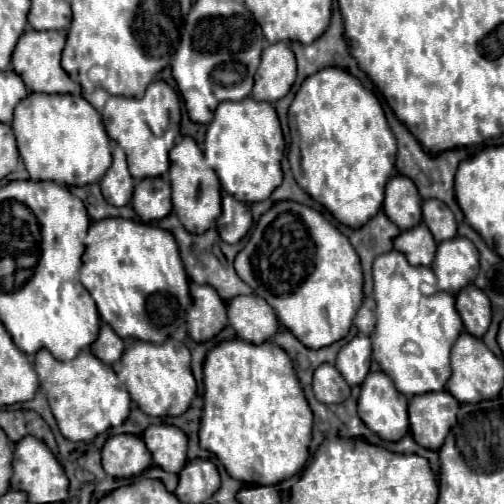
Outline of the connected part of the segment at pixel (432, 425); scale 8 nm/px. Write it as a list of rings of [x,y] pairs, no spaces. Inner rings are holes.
[[[447,392],[417,394],[409,400],[409,424],[415,442],[429,450],[439,450],[447,432],[457,422],[459,402]]]

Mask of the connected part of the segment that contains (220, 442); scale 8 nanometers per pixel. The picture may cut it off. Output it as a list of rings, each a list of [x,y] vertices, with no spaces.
[[[233,338],[217,344],[207,352],[203,364],[203,384],[205,404],[199,430],[201,448],[213,452],[231,478],[247,484],[273,486],[281,480],[291,478],[307,462],[313,412],[299,386],[291,358],[275,342],[269,340],[263,344],[251,344],[241,338]]]

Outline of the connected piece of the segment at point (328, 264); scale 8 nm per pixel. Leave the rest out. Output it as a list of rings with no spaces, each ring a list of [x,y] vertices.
[[[291,200],[275,202],[271,210],[261,214],[247,244],[235,258],[235,272],[255,290],[257,296],[265,298],[265,302],[273,306],[279,322],[289,328],[303,346],[313,350],[347,336],[353,316],[363,300],[363,272],[349,238],[341,234],[319,210]]]

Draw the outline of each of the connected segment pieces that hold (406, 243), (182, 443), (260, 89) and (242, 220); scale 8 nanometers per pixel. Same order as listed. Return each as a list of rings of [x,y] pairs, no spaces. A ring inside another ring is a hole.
[[[417,224],[413,230],[403,230],[397,234],[393,238],[393,248],[403,252],[413,266],[431,266],[437,242],[425,224]]]
[[[153,424],[143,432],[153,464],[167,472],[179,472],[187,462],[187,436],[173,424]]]
[[[275,42],[263,48],[261,64],[255,74],[255,84],[251,96],[265,102],[275,102],[283,98],[295,82],[295,54],[287,42]]]
[[[225,194],[221,200],[221,216],[217,218],[217,230],[223,242],[235,244],[239,242],[251,228],[251,212],[247,224],[247,204],[239,202],[231,194]]]

